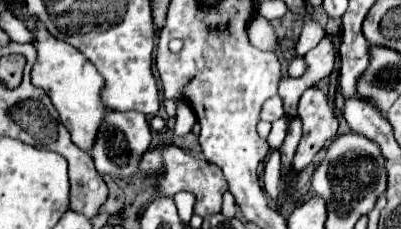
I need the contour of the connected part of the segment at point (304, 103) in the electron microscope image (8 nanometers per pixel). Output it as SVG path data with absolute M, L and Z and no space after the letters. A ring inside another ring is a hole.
M308 88L298 104L298 114L304 122L304 134L292 160L292 172L304 170L328 140L336 136L338 118L334 106L320 88Z

